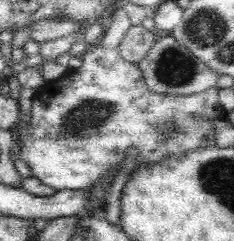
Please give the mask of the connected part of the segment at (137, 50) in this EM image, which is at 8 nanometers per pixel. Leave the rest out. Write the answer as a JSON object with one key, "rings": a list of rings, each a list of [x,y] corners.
{"rings":[[[142,24],[130,26],[119,45],[120,56],[129,63],[138,64],[148,54],[159,33],[145,29]]]}

